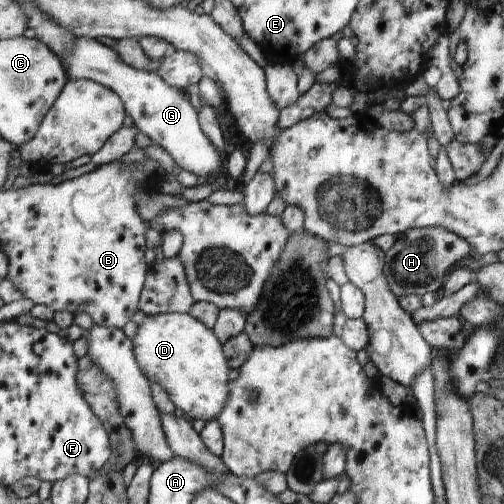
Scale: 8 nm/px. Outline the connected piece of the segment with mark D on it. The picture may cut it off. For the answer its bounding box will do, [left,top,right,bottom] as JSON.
[132,313,232,422]

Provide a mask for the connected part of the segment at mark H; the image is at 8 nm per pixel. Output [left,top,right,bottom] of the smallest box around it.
[385,227,472,298]

